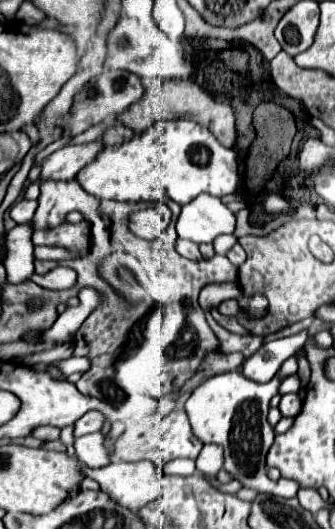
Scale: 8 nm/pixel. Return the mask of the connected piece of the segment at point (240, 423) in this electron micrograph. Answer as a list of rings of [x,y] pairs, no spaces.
[[[296,357],[288,359],[280,371],[268,383],[256,383],[246,379],[242,373],[228,371],[216,377],[210,377],[200,387],[192,391],[186,401],[186,415],[190,419],[192,431],[204,443],[218,443],[224,447],[224,469],[236,479],[242,481],[244,487],[258,489],[262,493],[278,495],[278,497],[296,497],[300,483],[298,481],[280,478],[277,481],[268,481],[266,475],[266,451],[268,445],[274,441],[274,429],[268,423],[268,403],[274,395],[278,395],[282,379],[296,373]]]

